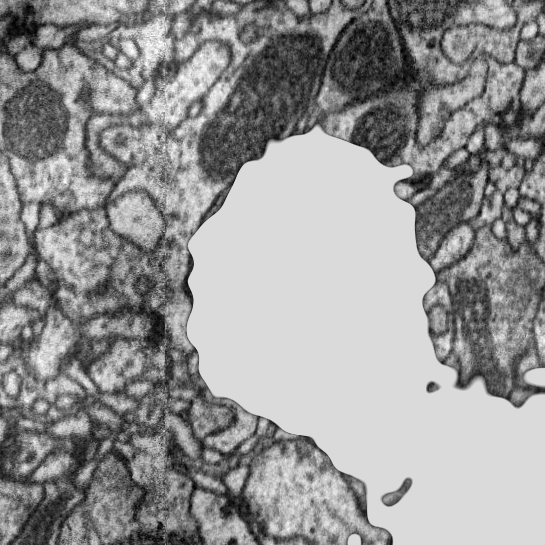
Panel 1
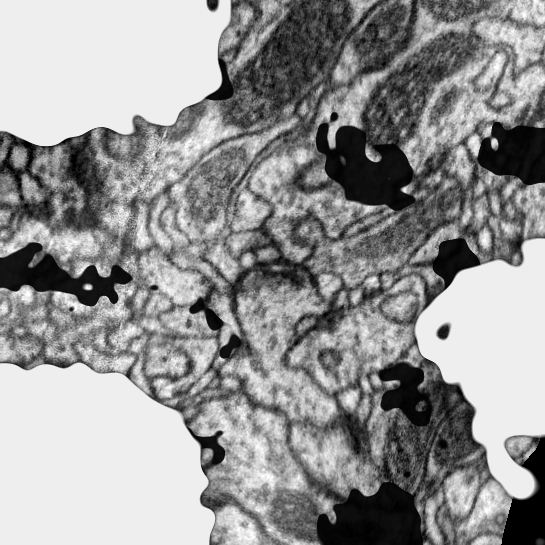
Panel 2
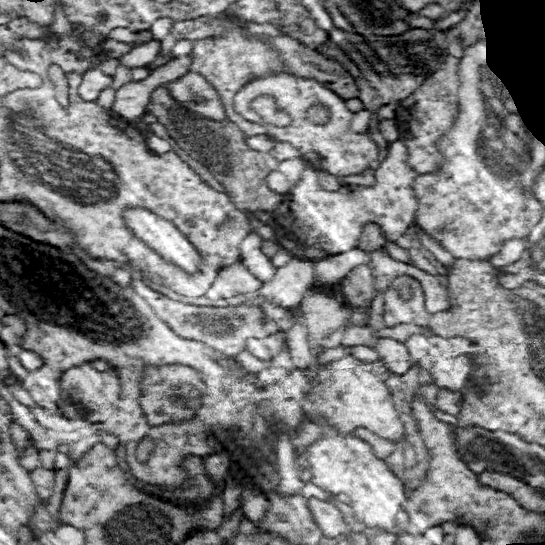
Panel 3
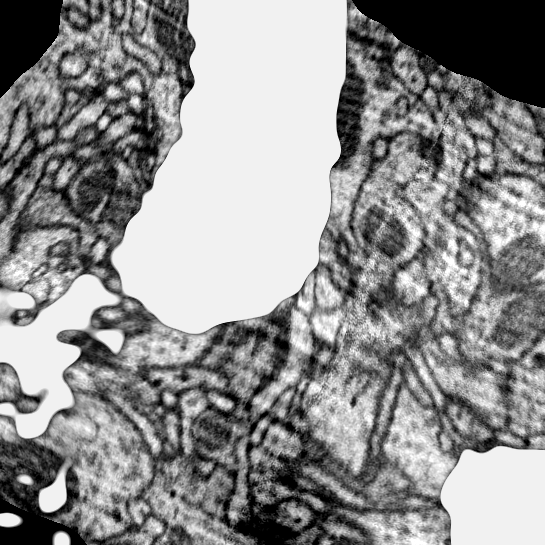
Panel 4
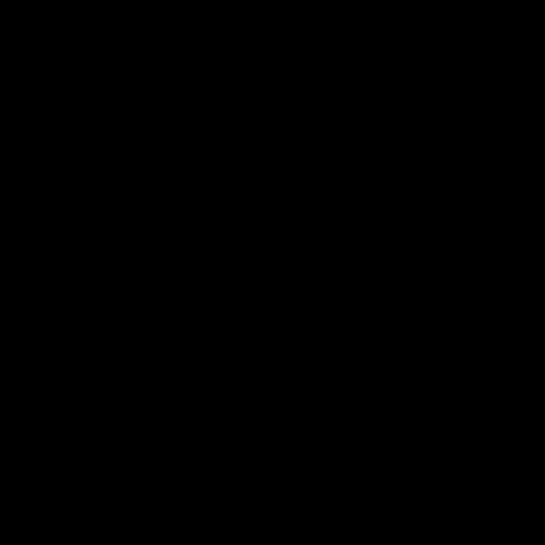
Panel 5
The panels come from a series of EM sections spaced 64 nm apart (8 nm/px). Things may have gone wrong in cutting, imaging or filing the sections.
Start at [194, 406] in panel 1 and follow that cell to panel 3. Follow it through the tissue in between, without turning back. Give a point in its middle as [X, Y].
[406, 303]

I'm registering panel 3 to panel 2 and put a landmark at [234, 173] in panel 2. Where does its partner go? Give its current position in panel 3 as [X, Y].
[198, 308]

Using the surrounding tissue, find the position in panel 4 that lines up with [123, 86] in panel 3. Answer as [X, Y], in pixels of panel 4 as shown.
[115, 109]

